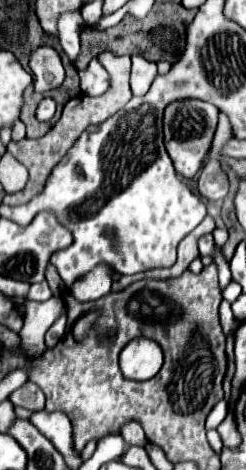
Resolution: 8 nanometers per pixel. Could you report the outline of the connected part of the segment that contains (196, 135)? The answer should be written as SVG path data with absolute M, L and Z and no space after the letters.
M183 99L183 101L173 101L165 107L163 111L163 135L165 135L165 147L167 153L173 161L175 171L185 177L193 179L197 171L203 165L205 155L211 149L215 125L217 125L217 113L219 109L211 103L199 101L199 99Z

